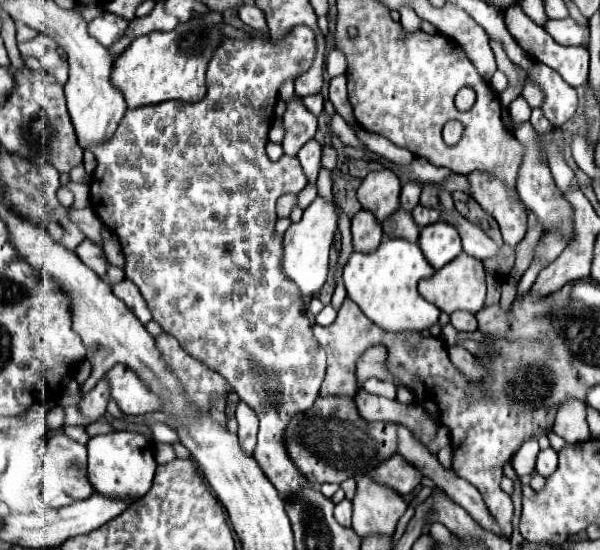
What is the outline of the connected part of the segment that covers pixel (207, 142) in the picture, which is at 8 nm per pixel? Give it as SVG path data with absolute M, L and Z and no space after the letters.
M297 25L279 41L257 37L257 35L251 35L247 41L225 37L223 45L219 45L215 57L211 57L211 61L209 61L206 71L207 92L201 101L197 101L197 103L165 101L165 103L157 103L157 105L129 109L125 113L123 121L119 123L115 135L109 141L99 143L91 149L97 157L97 167L89 181L89 187L91 187L89 201L91 201L95 215L103 221L105 227L109 227L117 235L117 239L121 243L121 249L125 255L125 277L131 279L139 287L143 299L147 301L147 305L151 309L153 321L157 321L165 333L173 335L191 357L195 357L197 361L207 365L211 371L217 371L219 375L223 375L229 381L229 385L233 387L233 391L239 395L239 399L245 401L247 405L251 405L251 409L257 413L259 423L261 423L261 439L257 441L253 457L255 457L257 465L261 467L261 471L265 473L265 477L275 485L275 489L285 499L293 499L303 487L309 485L309 481L303 477L303 473L299 473L295 463L287 457L285 429L287 429L287 421L291 421L293 415L307 411L313 405L315 397L319 395L319 387L325 377L325 351L311 333L311 321L309 321L309 317L305 317L305 301L303 301L303 297L299 297L299 289L295 289L293 281L287 281L287 277L283 277L283 267L281 267L283 237L275 235L275 221L277 221L275 201L285 193L299 193L307 185L307 179L305 179L305 173L303 173L297 157L283 155L277 163L273 163L265 153L265 145L269 141L267 133L271 127L271 119L275 119L273 107L275 107L275 101L279 95L279 87L287 79L295 79L297 75L305 73L311 67L313 59L315 59L315 33L307 25L305 27Z

